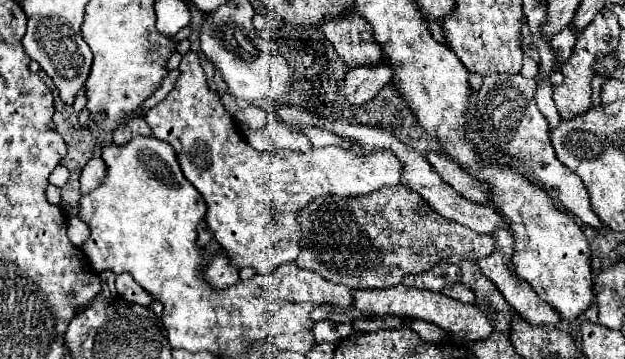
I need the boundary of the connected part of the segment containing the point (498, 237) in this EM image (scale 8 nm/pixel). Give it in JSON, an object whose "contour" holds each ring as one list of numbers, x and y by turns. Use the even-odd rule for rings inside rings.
{"contour":[[505,228,499,230,499,232,493,232,491,238,495,240,495,248,491,252,491,256,483,258,483,260,477,260,481,272,497,286,497,290,505,296,505,300,509,302,509,306,515,310,517,316,521,316,525,322,533,324,533,326,553,326,553,328,561,328,563,326,563,318,559,316,559,312,555,312,551,306,547,306,537,294,535,290,525,282,525,280,519,280,513,272,511,272,511,252,513,252,513,236,511,232,507,232]]}

